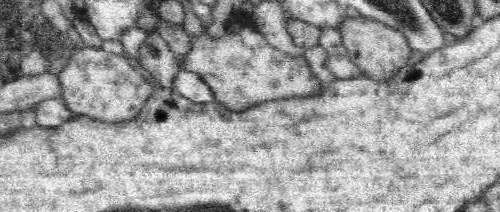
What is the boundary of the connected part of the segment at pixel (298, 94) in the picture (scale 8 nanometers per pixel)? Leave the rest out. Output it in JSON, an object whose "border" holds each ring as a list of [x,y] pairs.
{"border":[[[231,20],[222,40],[212,40],[205,33],[192,37],[193,48],[182,70],[190,70],[202,76],[212,88],[215,98],[233,112],[247,112],[273,101],[312,99],[320,97],[324,86],[315,77],[302,56],[294,57],[278,52],[256,29],[240,20]]]}

